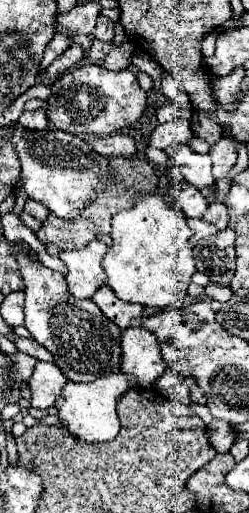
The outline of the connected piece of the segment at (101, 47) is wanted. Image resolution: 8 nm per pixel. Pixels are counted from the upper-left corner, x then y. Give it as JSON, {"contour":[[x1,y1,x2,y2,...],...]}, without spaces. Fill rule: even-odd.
{"contour":[[95,38,95,40,93,40,93,46,91,46,89,54,87,54,87,58,89,58,91,62,101,62,101,60,109,54,111,48,113,48,113,40,111,40,111,42,99,42,99,40]]}

